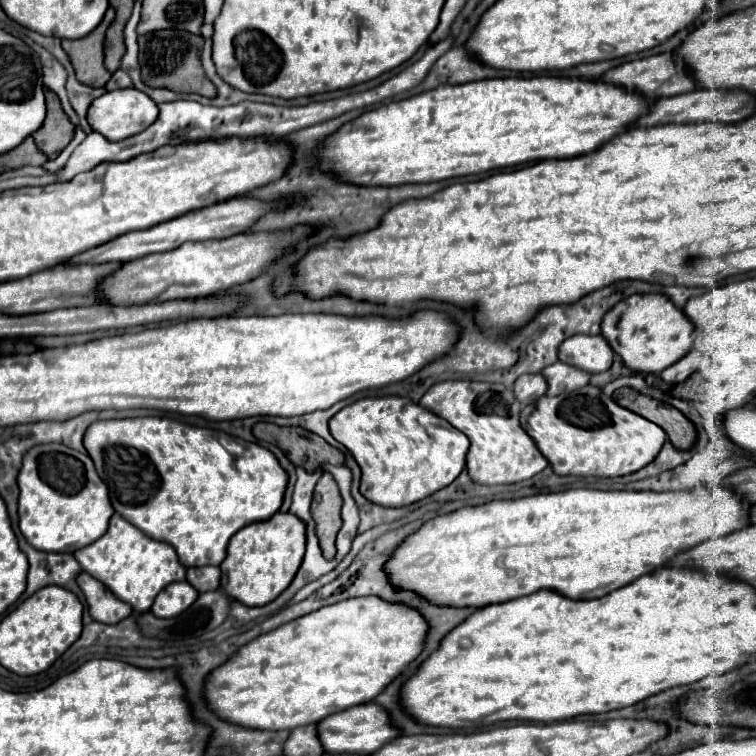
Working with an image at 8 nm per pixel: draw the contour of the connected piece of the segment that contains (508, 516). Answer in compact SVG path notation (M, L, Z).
M700 487L692 491L666 491L666 493L656 493L656 491L596 491L596 489L566 489L558 493L538 493L532 497L520 497L520 499L500 499L500 501L490 501L484 505L466 505L456 511L436 515L434 519L428 519L422 523L420 529L416 529L412 535L396 547L396 551L390 555L388 563L384 563L384 571L388 575L388 581L396 589L408 589L414 591L416 595L424 597L432 605L446 605L446 607L486 607L502 601L512 601L530 593L536 593L540 589L552 589L568 599L598 599L608 595L614 589L620 589L638 577L652 573L654 569L662 567L666 561L670 561L674 555L696 547L698 543L718 537L718 535L728 535L732 531L738 531L748 525L748 507L744 501L734 491L728 491L724 487Z

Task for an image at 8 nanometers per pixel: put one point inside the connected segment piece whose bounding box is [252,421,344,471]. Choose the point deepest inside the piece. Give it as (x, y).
(306, 450)

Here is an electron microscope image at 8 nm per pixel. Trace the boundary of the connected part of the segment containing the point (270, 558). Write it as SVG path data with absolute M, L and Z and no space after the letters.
M274 513L268 521L256 521L246 525L244 529L240 529L228 543L228 553L226 559L220 563L220 571L222 571L222 589L236 601L250 605L250 607L260 607L266 605L270 601L274 601L294 579L302 557L304 557L304 549L306 549L306 525L304 521L300 521L296 515L292 513Z

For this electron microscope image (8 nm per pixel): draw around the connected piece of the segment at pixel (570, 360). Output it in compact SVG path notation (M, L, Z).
M574 335L560 345L560 361L588 373L602 373L612 365L612 349L602 335Z

